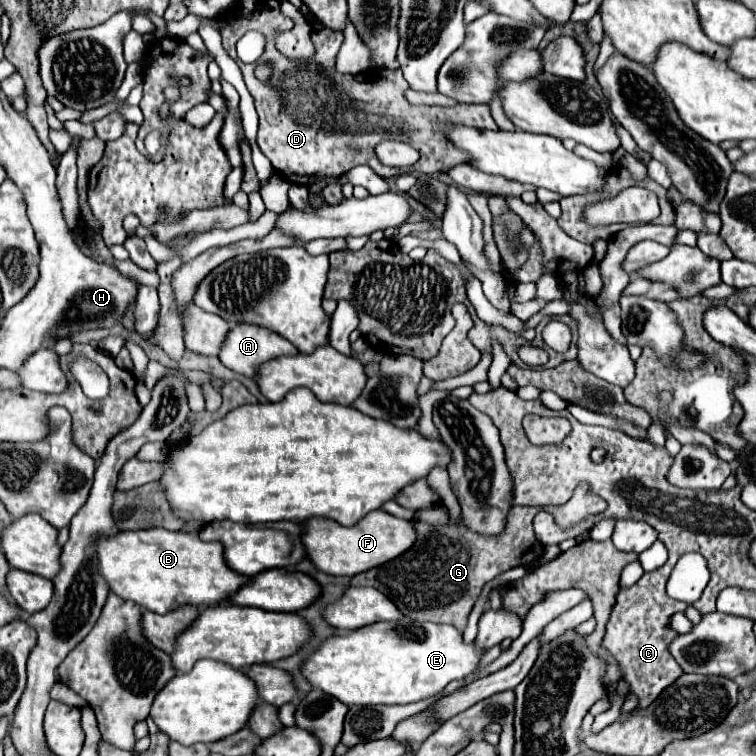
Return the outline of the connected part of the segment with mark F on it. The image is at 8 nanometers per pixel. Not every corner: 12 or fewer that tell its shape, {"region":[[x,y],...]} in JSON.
{"region":[[375,510],[347,528],[305,522],[307,558],[333,576],[385,564],[417,540],[411,520]]}

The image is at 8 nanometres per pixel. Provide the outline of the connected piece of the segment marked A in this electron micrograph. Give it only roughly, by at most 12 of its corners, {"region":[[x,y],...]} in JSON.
{"region":[[239,324],[219,360],[255,380],[263,362],[299,350],[261,326]]}

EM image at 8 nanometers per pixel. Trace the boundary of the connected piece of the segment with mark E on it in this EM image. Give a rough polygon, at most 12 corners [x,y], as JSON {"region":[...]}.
{"region":[[403,618],[327,638],[303,664],[347,706],[409,704],[485,650]]}

